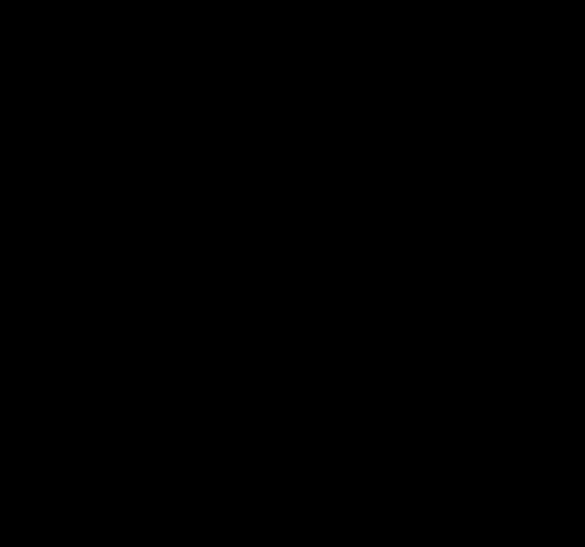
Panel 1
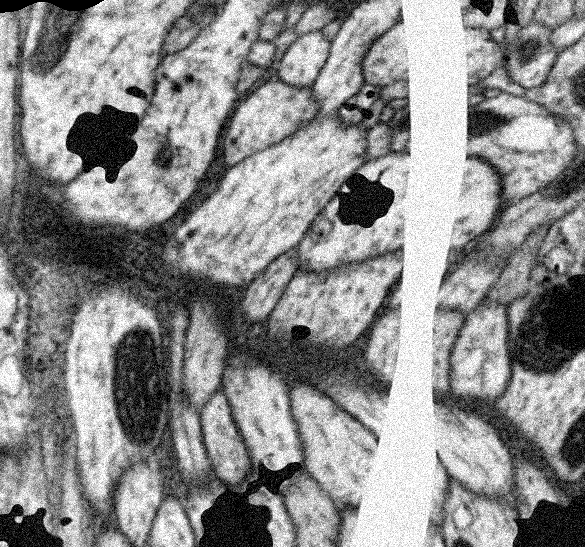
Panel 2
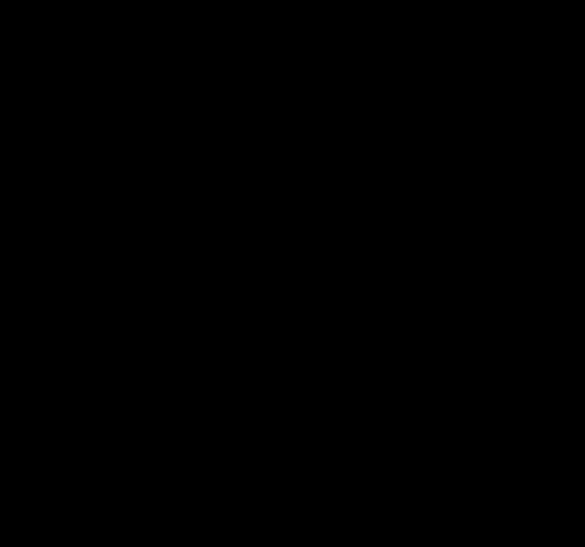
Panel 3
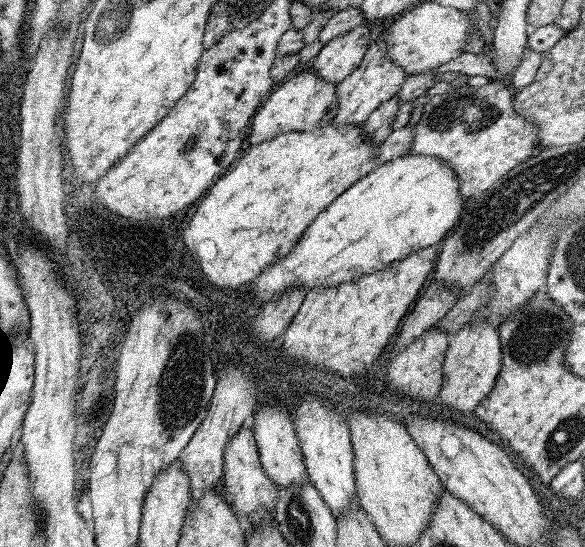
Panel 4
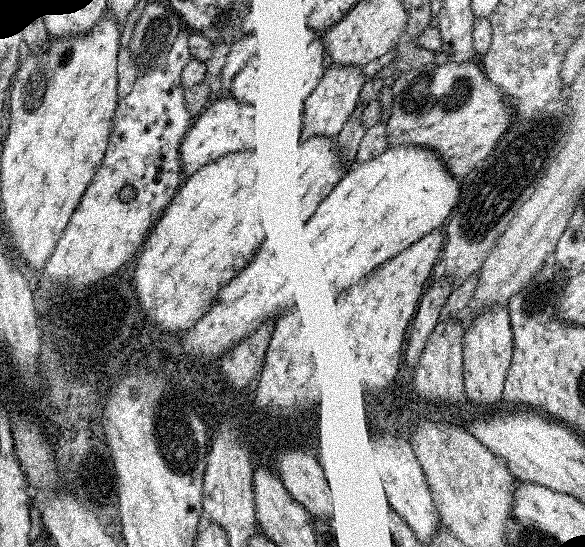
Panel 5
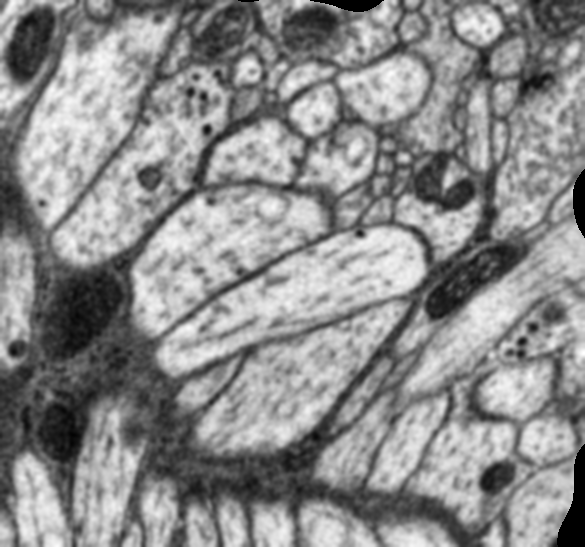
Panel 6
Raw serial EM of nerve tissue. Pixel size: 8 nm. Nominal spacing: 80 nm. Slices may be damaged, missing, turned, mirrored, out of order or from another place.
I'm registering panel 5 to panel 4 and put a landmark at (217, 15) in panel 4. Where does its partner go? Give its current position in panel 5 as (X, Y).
(127, 57)

